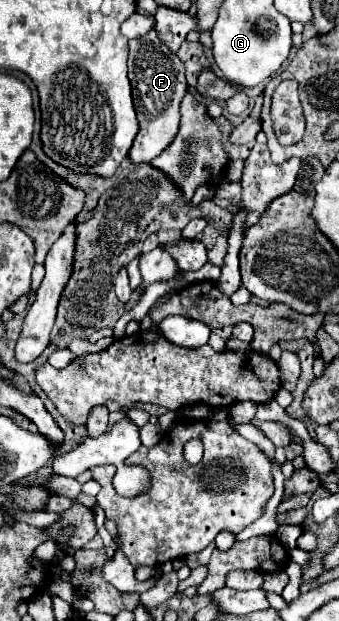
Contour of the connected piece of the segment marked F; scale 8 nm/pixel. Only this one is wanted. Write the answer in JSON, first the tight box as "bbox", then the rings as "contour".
{"bbox":[128,34,188,162],"contour":[[[150,34],[130,40],[130,60],[128,60],[128,78],[132,84],[132,96],[136,114],[140,118],[140,132],[132,144],[130,158],[136,162],[150,162],[162,150],[170,146],[180,130],[180,102],[188,94],[186,70],[182,60],[166,46],[158,44]]]}

